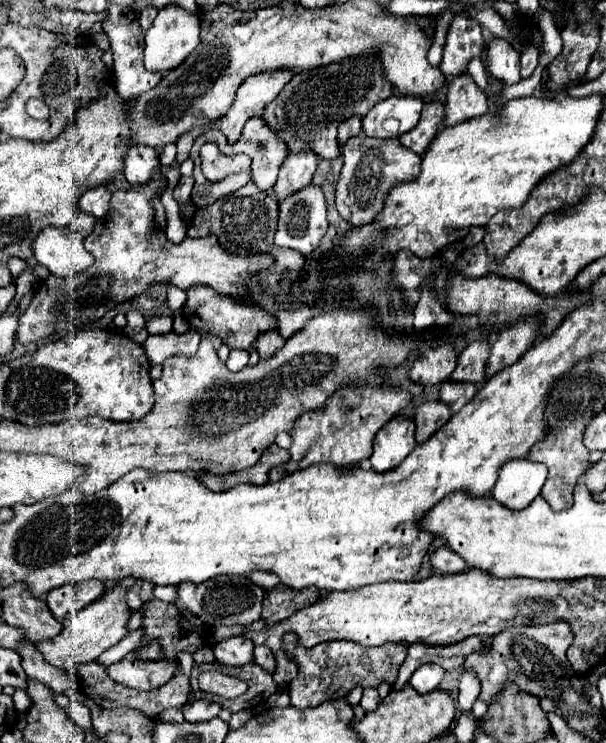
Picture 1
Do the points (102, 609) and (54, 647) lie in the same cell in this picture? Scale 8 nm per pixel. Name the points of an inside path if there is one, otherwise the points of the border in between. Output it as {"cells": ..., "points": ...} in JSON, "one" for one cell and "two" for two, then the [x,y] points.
{"cells":"one","points":[[89,626],[79,640]]}

